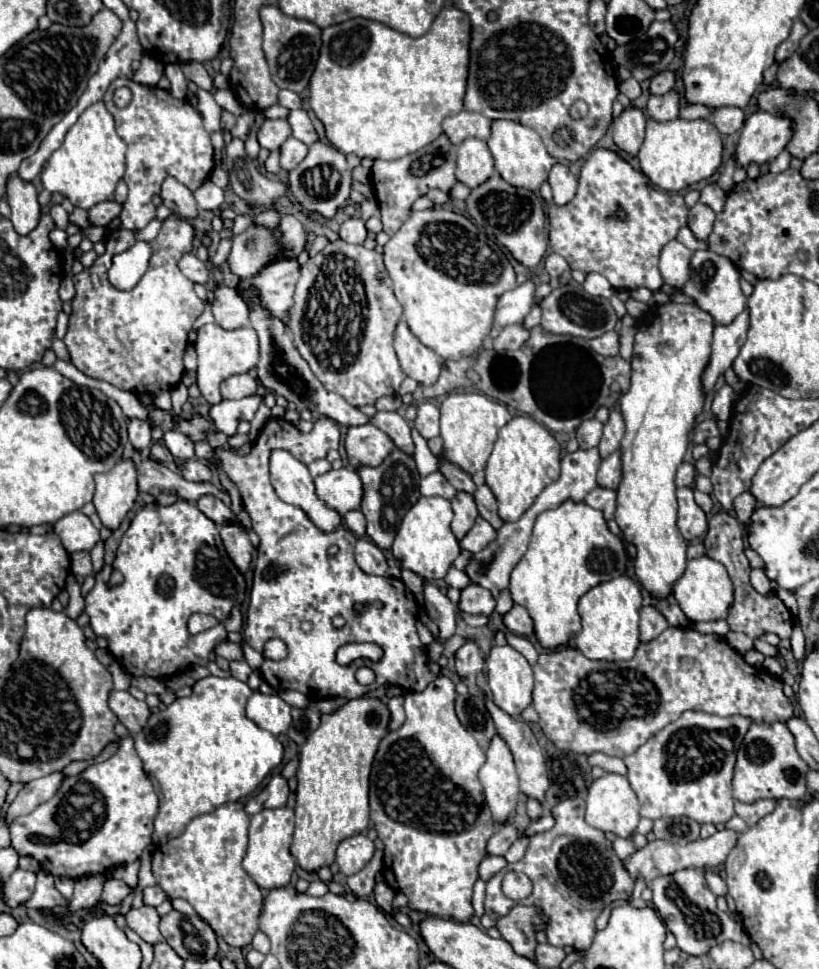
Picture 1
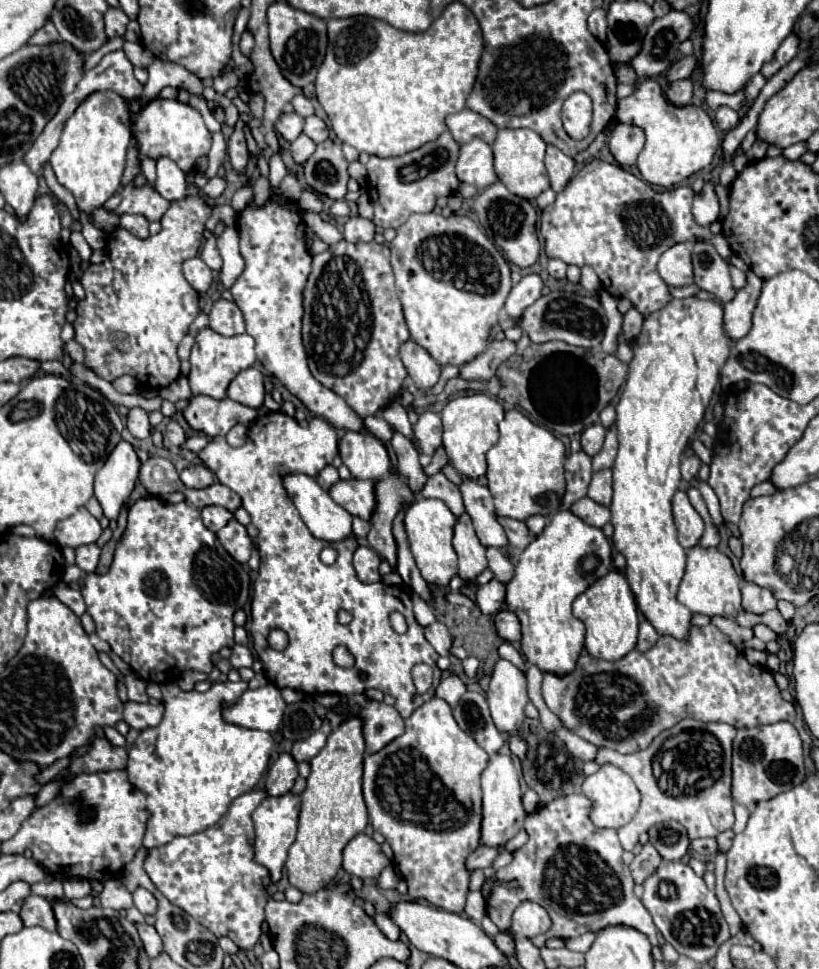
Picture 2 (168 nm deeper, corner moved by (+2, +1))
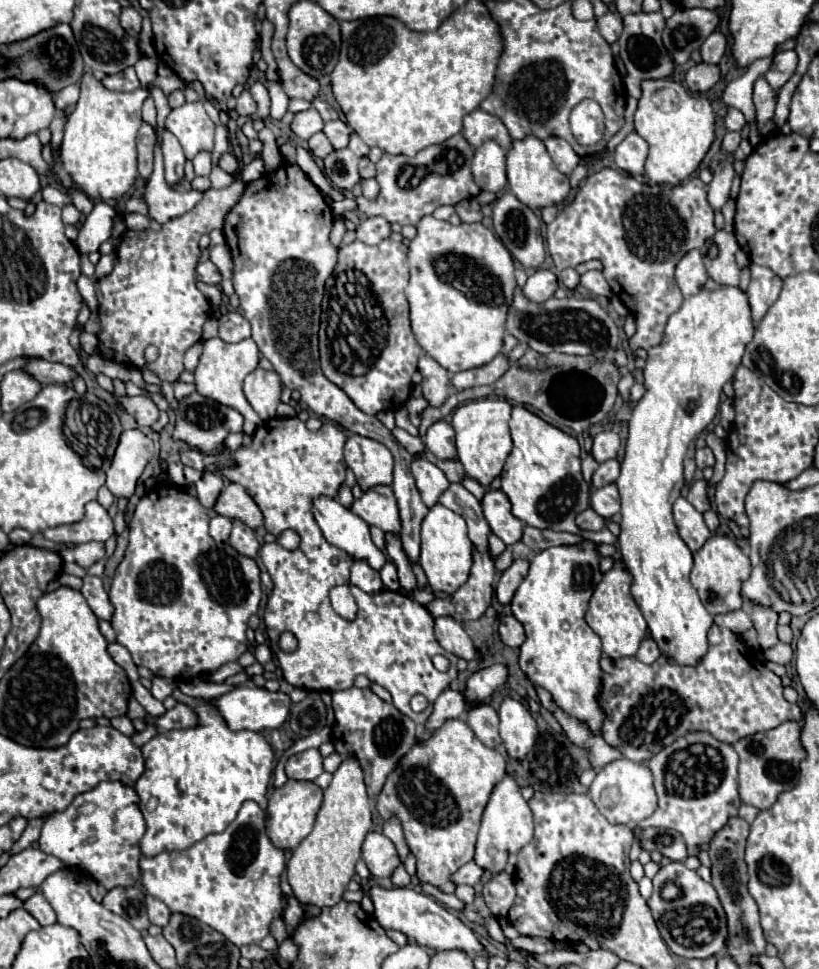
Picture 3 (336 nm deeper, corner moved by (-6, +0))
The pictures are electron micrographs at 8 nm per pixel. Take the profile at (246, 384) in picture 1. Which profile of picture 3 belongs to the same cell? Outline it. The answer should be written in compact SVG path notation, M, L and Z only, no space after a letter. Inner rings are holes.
M258 367L244 379L244 395L252 405L252 409L264 421L276 415L276 405L280 403L280 391L282 381L274 371L264 371Z

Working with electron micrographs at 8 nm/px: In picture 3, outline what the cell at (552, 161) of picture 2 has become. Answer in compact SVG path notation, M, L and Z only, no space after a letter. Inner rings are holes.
M550 137L544 143L546 143L546 149L548 149L556 169L564 175L570 175L574 171L574 167L580 163L580 157L574 153L574 149L560 137Z

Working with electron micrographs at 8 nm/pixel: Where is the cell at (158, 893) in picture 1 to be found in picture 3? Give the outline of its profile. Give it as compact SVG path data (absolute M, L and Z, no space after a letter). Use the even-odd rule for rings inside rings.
M146 895L146 907L148 907L148 917L150 917L150 923L154 925L160 925L164 927L170 919L170 909L156 897L152 895Z

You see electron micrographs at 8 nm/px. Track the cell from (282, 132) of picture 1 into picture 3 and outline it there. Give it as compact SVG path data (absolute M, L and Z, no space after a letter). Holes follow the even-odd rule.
M306 109L306 111L300 111L294 115L294 121L290 125L290 129L300 137L300 139L308 139L312 137L314 133L322 131L324 127L324 121L320 119L320 115L314 111L314 109Z

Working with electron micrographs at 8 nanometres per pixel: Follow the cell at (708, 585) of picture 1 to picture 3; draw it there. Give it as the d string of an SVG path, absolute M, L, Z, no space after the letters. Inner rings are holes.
M712 535L704 543L704 547L694 553L694 567L692 567L690 583L698 591L698 597L710 615L732 613L736 609L742 609L744 597L740 591L742 591L742 583L748 577L750 577L750 561L742 553L742 549L736 545L736 541L730 537Z

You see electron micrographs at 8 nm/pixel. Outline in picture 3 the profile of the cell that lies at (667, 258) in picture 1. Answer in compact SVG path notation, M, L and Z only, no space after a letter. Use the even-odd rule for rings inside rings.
M698 249L688 251L676 265L676 283L682 291L682 295L684 297L696 295L702 289L702 285L706 283L706 279L708 279L708 275L706 275L704 263L702 263L700 251Z

